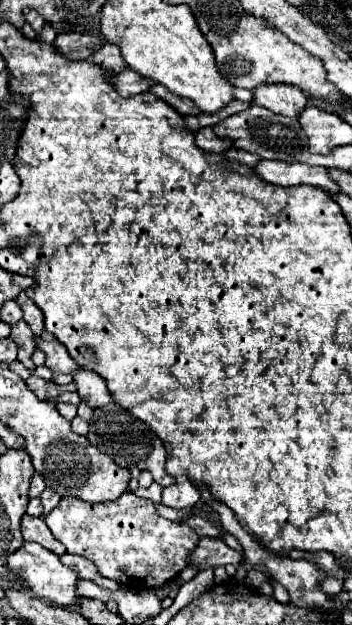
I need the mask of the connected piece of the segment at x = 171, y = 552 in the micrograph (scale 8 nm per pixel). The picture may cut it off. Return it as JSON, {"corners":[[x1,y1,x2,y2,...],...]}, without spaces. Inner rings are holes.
{"corners":[[125,492,115,502,91,504,81,498,61,498,61,502,45,516,51,534,67,548,67,554,85,556,97,564,105,578,125,588,159,588,179,576,189,554,199,544,199,536,185,522,171,522,157,514,151,500]]}

